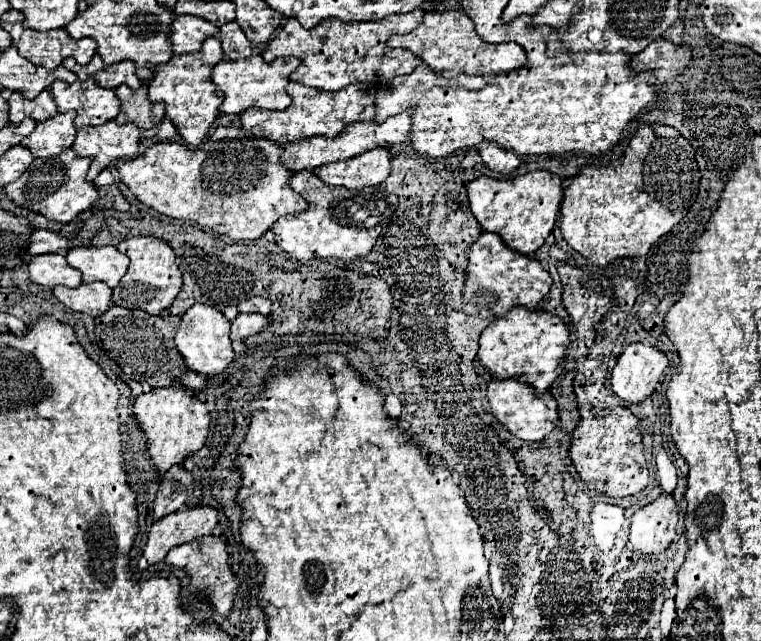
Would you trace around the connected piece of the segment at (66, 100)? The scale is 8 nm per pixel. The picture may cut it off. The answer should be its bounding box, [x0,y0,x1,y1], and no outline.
[51,79,119,125]

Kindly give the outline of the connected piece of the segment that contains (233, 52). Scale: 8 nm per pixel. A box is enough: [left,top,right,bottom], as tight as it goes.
[219,21,251,59]

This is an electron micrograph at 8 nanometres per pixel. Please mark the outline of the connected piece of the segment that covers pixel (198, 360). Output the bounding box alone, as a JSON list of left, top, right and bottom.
[175,303,233,377]

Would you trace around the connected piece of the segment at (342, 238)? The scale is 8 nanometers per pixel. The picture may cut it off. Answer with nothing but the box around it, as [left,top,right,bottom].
[271,171,399,263]

